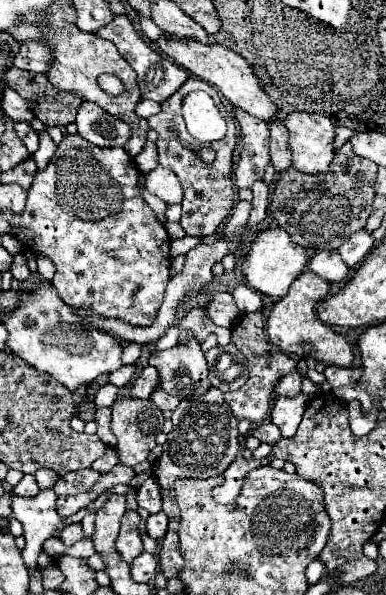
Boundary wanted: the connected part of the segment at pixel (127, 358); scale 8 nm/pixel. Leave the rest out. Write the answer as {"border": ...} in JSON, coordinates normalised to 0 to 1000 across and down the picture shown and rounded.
{"border":[[[337,575],[316,592],[316,612],[347,612],[358,605],[358,598],[363,598],[363,578]]]}

